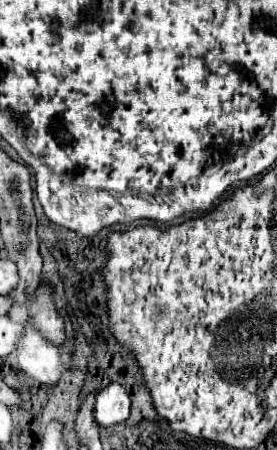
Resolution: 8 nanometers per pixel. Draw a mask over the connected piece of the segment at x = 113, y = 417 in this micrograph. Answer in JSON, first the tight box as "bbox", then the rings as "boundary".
{"bbox":[95,384,131,428],"boundary":[[[109,384],[95,396],[95,422],[99,428],[109,428],[115,424],[123,424],[129,416],[131,400],[123,386]]]}

